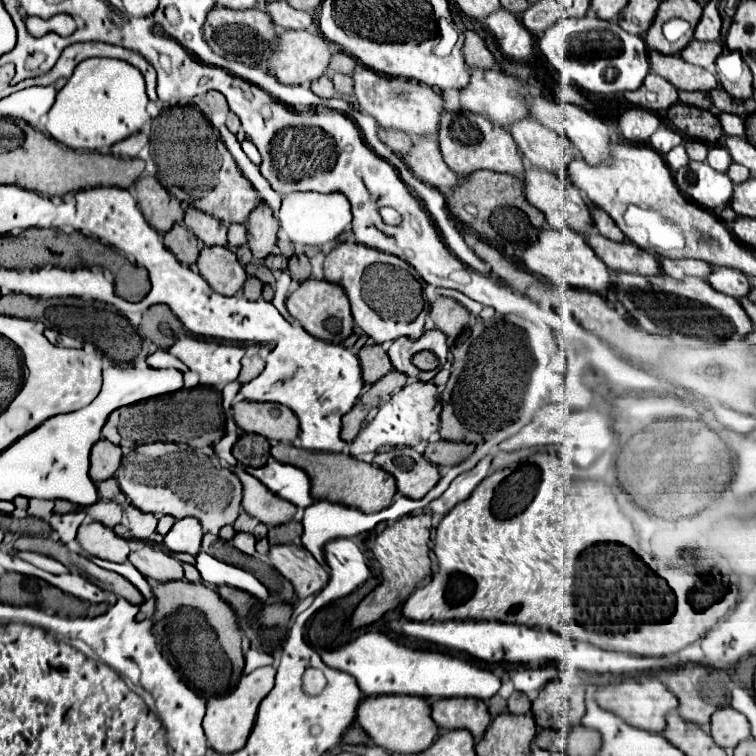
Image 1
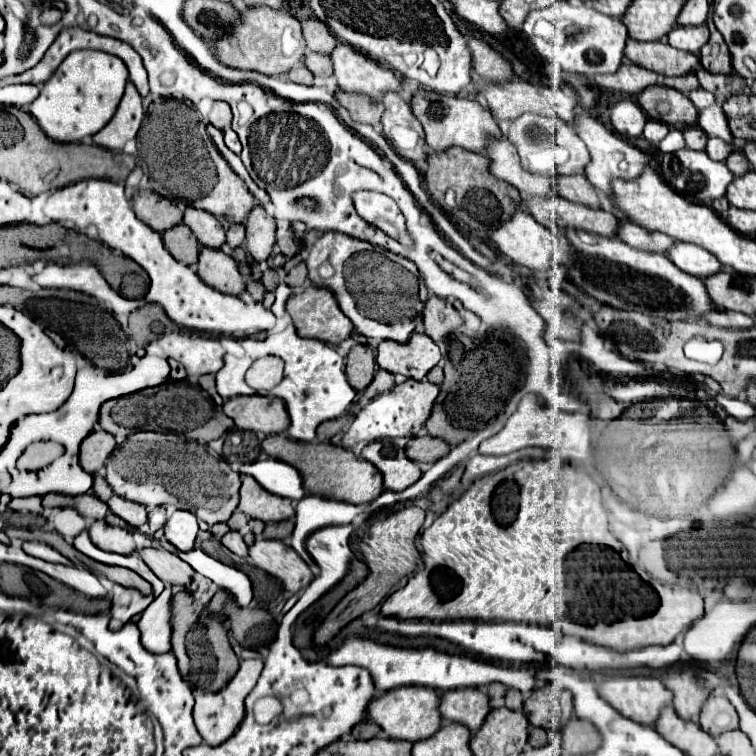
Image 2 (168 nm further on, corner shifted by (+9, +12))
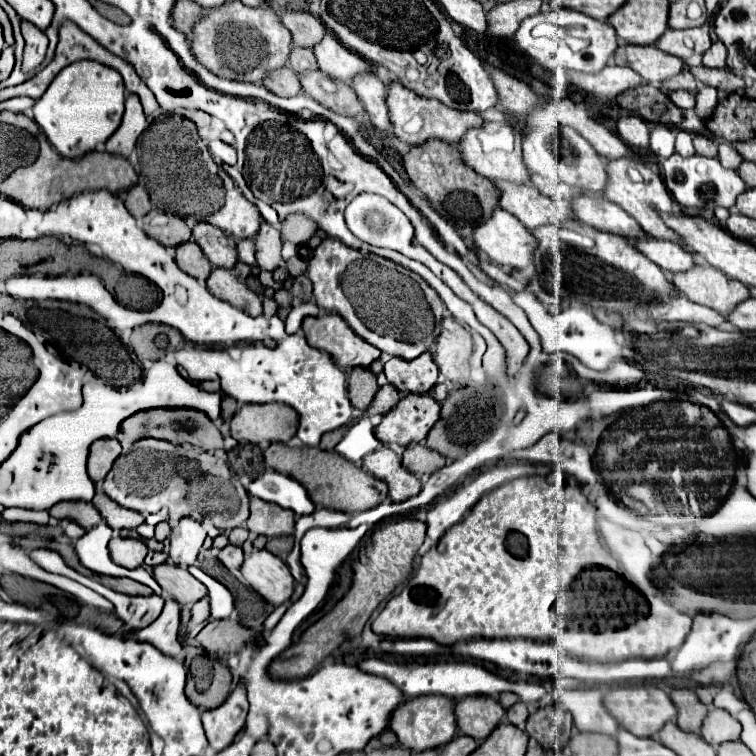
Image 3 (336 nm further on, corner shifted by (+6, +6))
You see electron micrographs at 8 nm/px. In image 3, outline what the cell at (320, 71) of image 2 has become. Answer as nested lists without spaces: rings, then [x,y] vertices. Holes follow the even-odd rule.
[[[293,46],[289,62],[291,62],[291,68],[297,74],[305,74],[305,72],[311,72],[311,70],[319,68],[317,66],[317,58],[315,58],[313,50],[309,50],[309,48],[297,48],[297,46]]]

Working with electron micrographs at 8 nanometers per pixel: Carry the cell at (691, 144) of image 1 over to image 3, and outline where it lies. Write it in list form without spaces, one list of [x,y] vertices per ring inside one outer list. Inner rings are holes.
[[[693,134],[693,146],[695,146],[695,152],[701,154],[701,156],[707,156],[707,158],[717,156],[717,142],[713,138],[709,138],[709,136]]]

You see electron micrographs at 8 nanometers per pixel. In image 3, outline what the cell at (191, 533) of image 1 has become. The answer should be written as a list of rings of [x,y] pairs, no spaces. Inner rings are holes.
[[[183,518],[169,536],[169,560],[177,566],[191,566],[205,540],[203,526],[193,518]]]

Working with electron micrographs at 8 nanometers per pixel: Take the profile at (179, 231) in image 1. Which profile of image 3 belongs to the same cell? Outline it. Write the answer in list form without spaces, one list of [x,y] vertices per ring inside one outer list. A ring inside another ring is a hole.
[[[189,240],[175,248],[175,262],[181,270],[185,270],[189,276],[197,278],[199,282],[205,282],[211,272],[211,262],[205,258],[201,248]]]

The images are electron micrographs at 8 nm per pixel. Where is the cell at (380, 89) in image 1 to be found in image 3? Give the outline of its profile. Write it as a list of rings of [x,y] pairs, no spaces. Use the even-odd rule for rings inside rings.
[[[325,34],[325,38],[313,48],[319,68],[329,74],[331,78],[337,78],[345,84],[353,82],[353,76],[357,74],[367,74],[371,72],[371,64],[367,60],[363,60],[359,54],[347,50],[345,46],[341,46],[341,42],[337,42],[337,38],[333,34]]]

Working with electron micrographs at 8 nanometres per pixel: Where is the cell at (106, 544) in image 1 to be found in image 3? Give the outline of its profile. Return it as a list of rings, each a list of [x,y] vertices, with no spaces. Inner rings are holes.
[[[113,538],[109,542],[109,554],[113,562],[125,568],[137,568],[143,566],[143,558],[147,556],[147,546],[143,540],[133,538]]]

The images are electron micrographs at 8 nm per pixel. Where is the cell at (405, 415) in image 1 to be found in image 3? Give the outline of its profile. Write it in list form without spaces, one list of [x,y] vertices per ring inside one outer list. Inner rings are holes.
[[[405,394],[395,408],[391,408],[387,414],[383,414],[381,424],[375,428],[375,436],[383,444],[401,444],[409,446],[411,442],[421,442],[431,426],[439,420],[439,404],[429,394]]]

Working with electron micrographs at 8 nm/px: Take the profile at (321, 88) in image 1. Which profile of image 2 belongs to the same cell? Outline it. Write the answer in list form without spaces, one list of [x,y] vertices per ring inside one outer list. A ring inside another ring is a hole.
[[[302,64],[294,66],[294,68],[286,74],[286,78],[288,78],[290,82],[296,82],[296,84],[306,84],[306,86],[310,86],[310,84],[314,82],[312,72],[310,72],[306,66],[302,66]]]

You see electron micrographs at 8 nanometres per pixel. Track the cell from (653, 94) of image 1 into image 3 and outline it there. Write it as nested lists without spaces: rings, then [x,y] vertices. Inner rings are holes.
[[[615,64],[607,66],[601,74],[565,74],[565,80],[567,84],[573,84],[589,94],[605,96],[611,100],[643,84],[643,78],[637,72]]]

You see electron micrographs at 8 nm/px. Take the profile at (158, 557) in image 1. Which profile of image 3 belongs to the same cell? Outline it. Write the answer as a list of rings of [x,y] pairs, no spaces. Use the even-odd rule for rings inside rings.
[[[173,562],[153,566],[153,578],[179,604],[193,604],[207,596],[207,588],[195,576],[191,576],[189,570],[183,570]]]

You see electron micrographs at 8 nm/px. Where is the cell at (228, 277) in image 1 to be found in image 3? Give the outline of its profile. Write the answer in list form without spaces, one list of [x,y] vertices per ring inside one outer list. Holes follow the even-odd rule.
[[[213,268],[207,278],[207,288],[213,296],[237,306],[247,314],[261,314],[261,298],[239,282],[227,268]]]

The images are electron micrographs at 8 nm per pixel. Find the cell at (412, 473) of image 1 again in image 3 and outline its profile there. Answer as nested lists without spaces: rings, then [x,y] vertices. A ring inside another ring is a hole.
[[[383,446],[363,458],[365,470],[369,470],[375,478],[385,480],[389,486],[389,498],[393,502],[403,502],[405,498],[417,496],[421,490],[421,480],[403,468],[401,458]]]

